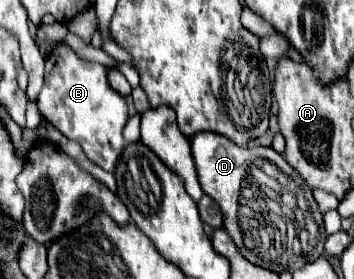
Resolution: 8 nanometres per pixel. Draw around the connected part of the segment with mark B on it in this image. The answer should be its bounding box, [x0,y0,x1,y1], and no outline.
[38,47,128,173]

